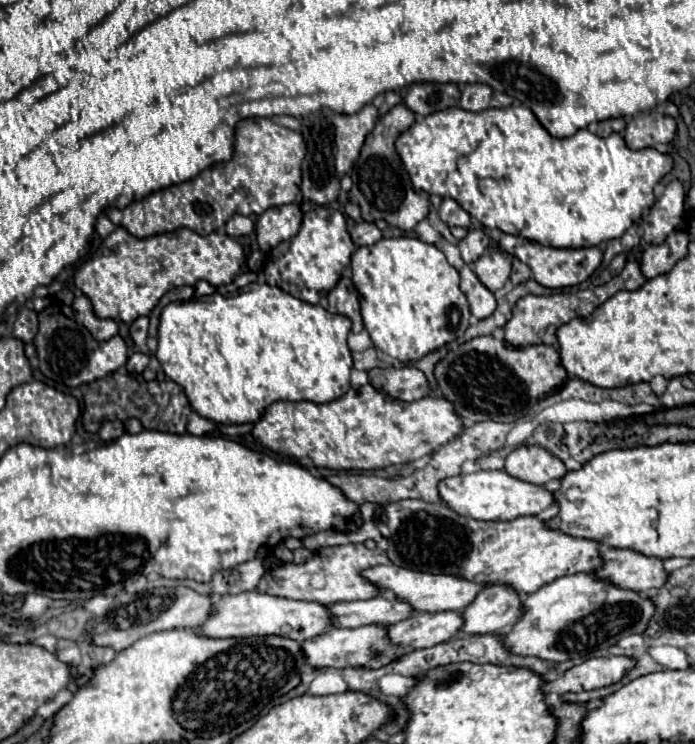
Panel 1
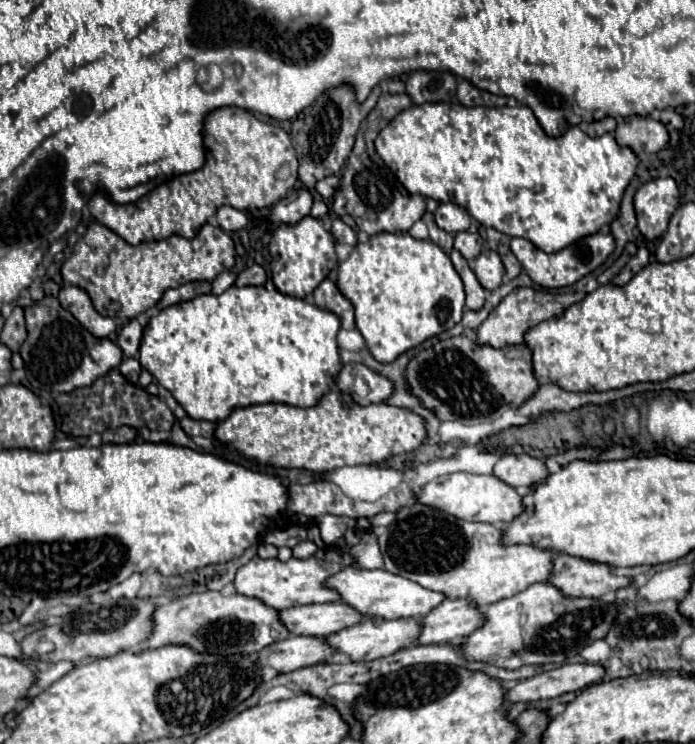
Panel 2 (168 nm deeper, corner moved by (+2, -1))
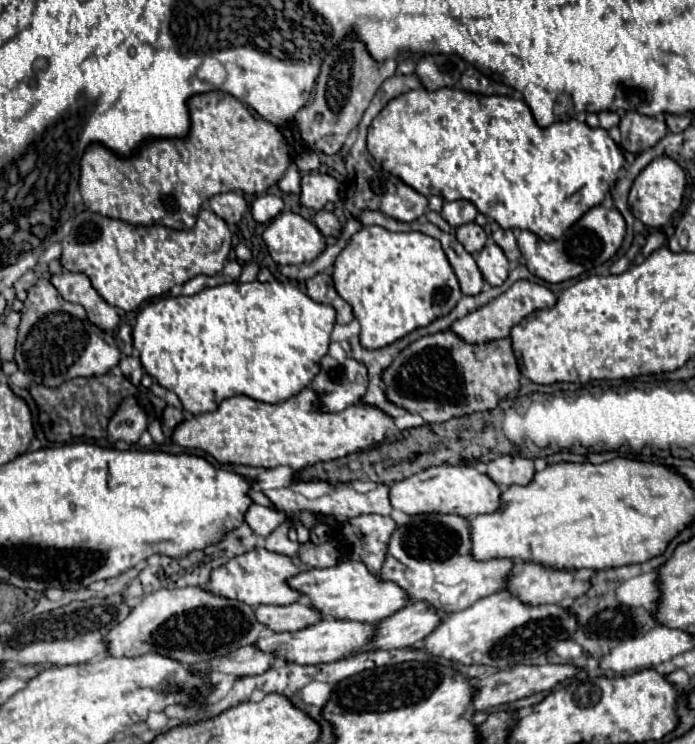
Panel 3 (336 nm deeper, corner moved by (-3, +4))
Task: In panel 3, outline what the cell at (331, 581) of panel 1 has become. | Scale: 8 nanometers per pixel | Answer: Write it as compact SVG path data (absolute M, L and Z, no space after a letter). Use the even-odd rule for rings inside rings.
M252 549L250 553L244 553L242 557L230 559L224 567L218 567L212 571L210 579L210 591L218 593L228 599L238 599L242 603L248 603L252 607L258 605L290 605L296 603L302 595L288 585L288 581L298 575L302 569L294 563L294 557L272 553L268 549Z

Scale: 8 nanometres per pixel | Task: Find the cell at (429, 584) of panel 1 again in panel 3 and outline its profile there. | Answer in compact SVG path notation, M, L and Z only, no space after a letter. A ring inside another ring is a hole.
M350 559L326 569L318 567L306 569L290 579L290 587L310 597L312 605L324 617L362 621L362 623L378 623L382 619L388 619L414 601L400 585L386 581L376 573L370 573L362 561L350 561Z

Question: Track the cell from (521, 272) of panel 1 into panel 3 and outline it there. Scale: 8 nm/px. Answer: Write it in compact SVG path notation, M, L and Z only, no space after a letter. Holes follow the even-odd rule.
M496 229L492 233L492 239L502 247L502 251L506 253L510 263L518 263L520 261L520 249L516 245L516 235L512 229Z

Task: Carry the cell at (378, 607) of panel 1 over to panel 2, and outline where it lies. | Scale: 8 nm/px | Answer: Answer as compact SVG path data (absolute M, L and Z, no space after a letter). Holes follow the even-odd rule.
M343 602L287 608L287 610L279 610L279 618L281 622L285 622L285 628L289 632L297 636L317 636L317 638L325 638L331 632L349 628L365 620L359 612L355 612Z

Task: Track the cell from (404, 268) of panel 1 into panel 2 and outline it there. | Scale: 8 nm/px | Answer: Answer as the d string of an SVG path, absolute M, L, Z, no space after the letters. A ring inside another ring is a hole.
M381 232L365 242L359 242L349 258L337 266L337 288L353 302L357 330L365 338L373 358L379 362L393 362L405 350L453 328L457 322L461 322L465 306L463 282L449 256L435 242L417 240L409 234Z

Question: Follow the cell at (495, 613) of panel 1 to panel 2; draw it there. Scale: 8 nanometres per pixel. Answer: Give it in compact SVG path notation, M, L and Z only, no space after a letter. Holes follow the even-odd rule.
M445 600L441 606L435 606L429 614L421 618L421 634L417 638L417 644L441 644L441 642L459 642L467 634L471 634L475 628L483 624L481 612L475 606L469 606L467 600Z

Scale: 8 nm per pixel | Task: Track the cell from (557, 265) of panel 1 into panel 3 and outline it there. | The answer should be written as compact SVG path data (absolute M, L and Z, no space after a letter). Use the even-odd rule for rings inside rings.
M602 205L590 209L582 215L558 241L542 241L530 231L518 233L518 247L524 255L524 263L530 273L540 277L546 283L562 283L566 279L574 279L602 263L606 263L622 245L626 233L626 223L616 209L604 209Z

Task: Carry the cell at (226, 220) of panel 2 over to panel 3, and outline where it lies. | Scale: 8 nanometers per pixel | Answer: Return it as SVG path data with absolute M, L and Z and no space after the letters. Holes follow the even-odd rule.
M220 193L220 195L214 195L210 201L208 201L210 209L222 217L228 225L236 225L240 223L242 215L248 211L248 205L242 197L242 193Z

